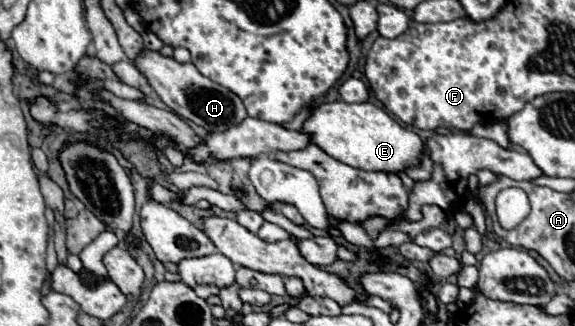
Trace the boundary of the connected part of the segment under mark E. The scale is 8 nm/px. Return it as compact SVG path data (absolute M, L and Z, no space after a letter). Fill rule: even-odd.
M326 102L320 108L314 108L314 114L304 122L302 130L312 134L312 142L336 160L370 172L400 174L406 168L418 168L424 154L422 138L416 132L400 126L388 112L372 102Z

